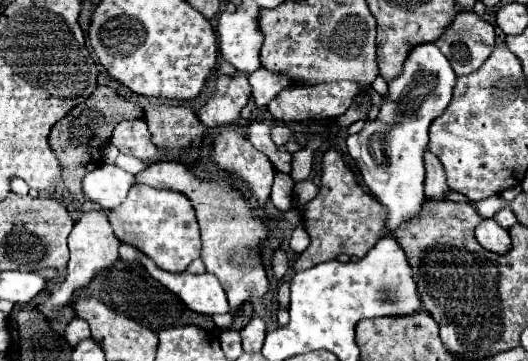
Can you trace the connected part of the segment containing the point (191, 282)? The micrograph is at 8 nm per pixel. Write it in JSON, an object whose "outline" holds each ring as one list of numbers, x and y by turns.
{"outline":[[141,253,141,265,147,269,147,273,153,279,163,283,169,291,173,291,191,311,201,313,201,315,217,315,217,313,229,311,227,295,215,275,211,275,211,273,191,275,187,271,167,273,167,271,161,271,143,253]]}

